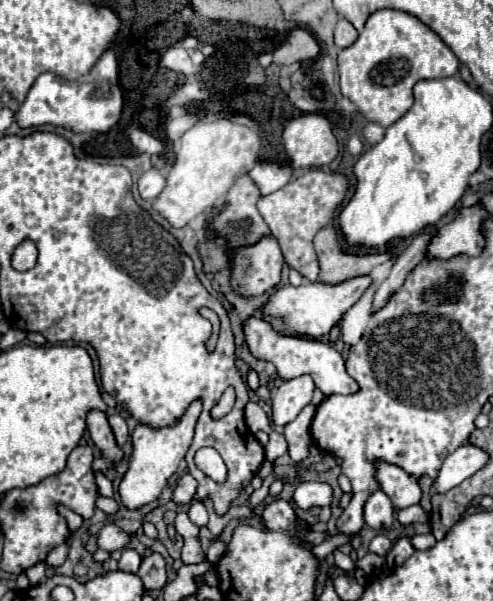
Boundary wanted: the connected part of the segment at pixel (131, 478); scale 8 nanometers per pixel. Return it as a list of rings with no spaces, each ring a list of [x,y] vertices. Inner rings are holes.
[[[195,399],[173,427],[151,427],[151,425],[135,427],[135,431],[131,435],[133,453],[129,459],[129,471],[125,473],[125,477],[119,485],[119,495],[127,509],[137,509],[137,507],[143,507],[143,505],[159,499],[163,487],[167,485],[167,479],[177,471],[179,461],[185,457],[185,453],[191,445],[193,429],[195,429],[199,413],[201,413],[201,399]]]

